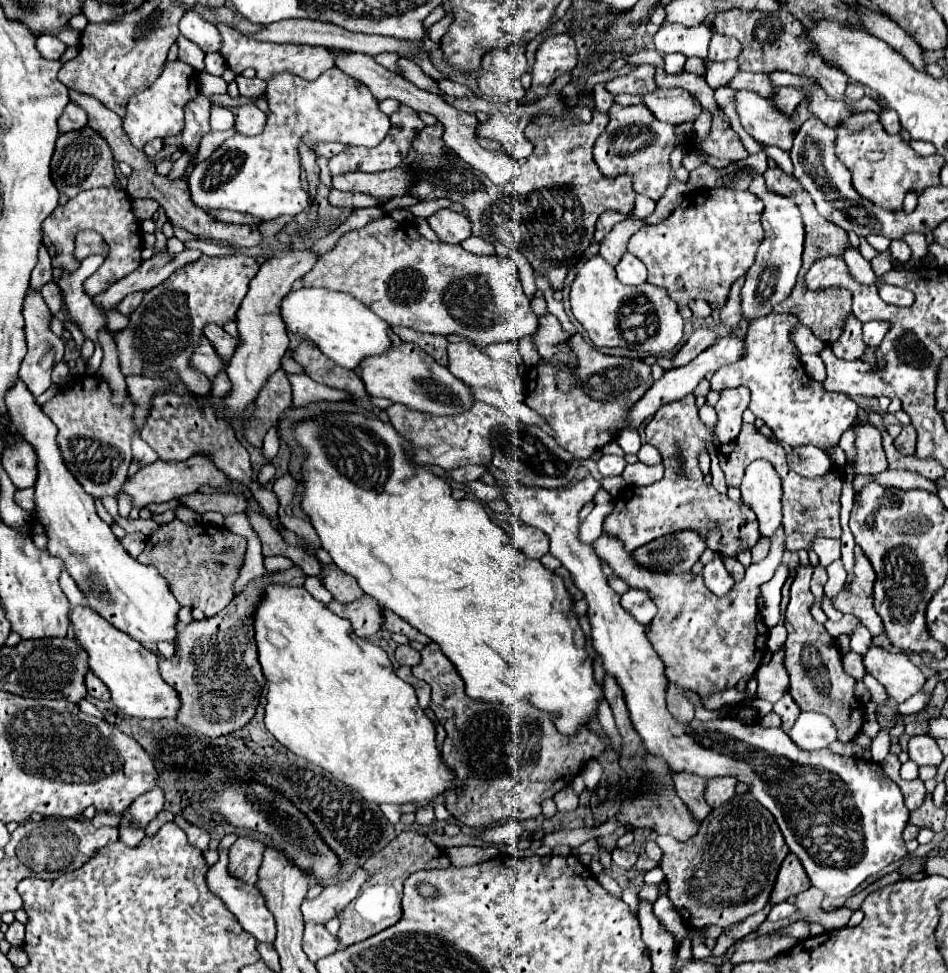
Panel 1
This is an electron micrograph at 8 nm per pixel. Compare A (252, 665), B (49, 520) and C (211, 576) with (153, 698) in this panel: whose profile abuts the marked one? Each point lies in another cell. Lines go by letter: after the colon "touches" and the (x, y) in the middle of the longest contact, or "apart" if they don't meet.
A: touches (169, 685)
B: touches (115, 626)
C: apart

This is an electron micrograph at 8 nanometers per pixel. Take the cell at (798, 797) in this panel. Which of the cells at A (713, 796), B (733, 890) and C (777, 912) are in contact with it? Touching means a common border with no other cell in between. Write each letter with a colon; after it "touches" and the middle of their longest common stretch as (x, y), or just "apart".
A: touches (724, 775)
B: touches (774, 819)
C: apart

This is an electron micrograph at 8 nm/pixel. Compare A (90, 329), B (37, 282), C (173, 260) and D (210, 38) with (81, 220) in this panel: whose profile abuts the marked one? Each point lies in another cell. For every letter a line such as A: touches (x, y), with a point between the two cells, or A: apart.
A: touches (89, 276)
B: touches (49, 255)
C: touches (117, 280)
D: apart

